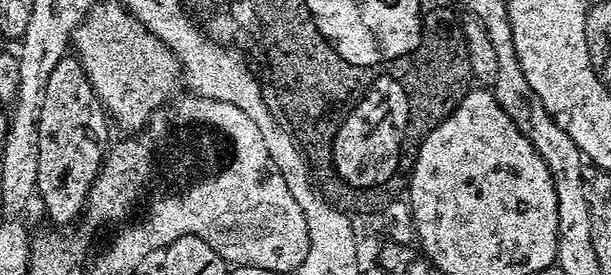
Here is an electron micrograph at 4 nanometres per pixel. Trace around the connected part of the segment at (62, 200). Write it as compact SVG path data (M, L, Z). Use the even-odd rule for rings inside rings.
M65 55L49 75L45 86L44 108L39 120L39 174L36 192L38 196L42 195L42 204L48 215L55 216L58 220L70 220L69 222L81 215L86 196L102 169L102 162L108 151L106 124L108 125L108 113L102 107L96 90L92 90L92 82L82 68L81 61L77 55Z

